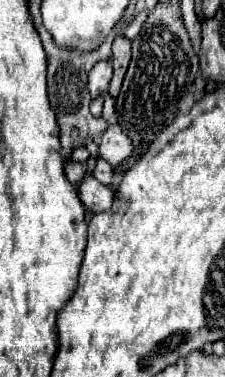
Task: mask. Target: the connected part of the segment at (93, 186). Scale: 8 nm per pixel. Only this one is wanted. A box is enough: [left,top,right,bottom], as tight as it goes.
[77,174,113,212]

